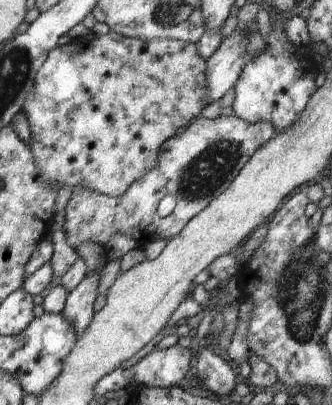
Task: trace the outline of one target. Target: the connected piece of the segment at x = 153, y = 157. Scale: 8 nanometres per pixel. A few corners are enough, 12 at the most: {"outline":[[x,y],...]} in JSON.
{"outline":[[87,33],[26,94],[48,189],[119,196],[209,104],[197,43]]}

